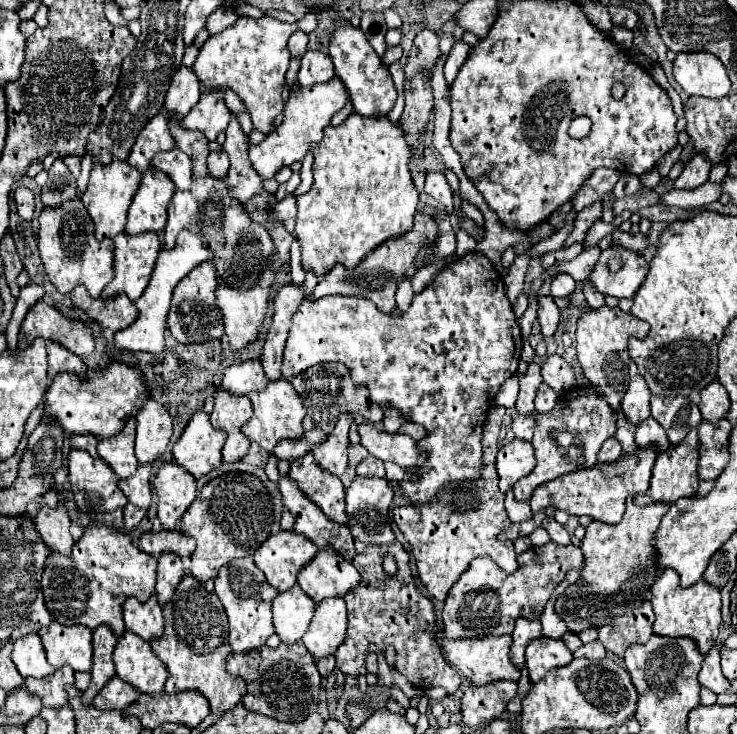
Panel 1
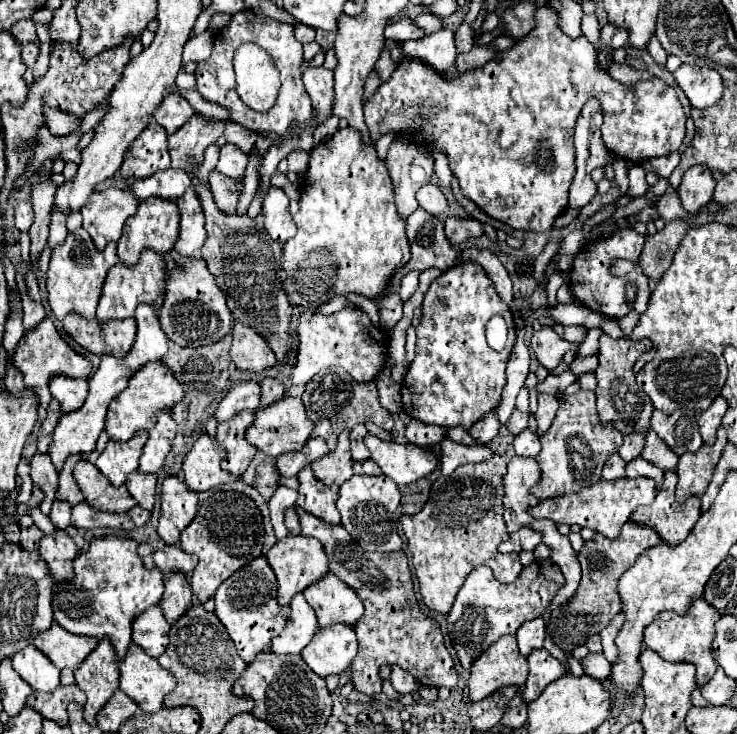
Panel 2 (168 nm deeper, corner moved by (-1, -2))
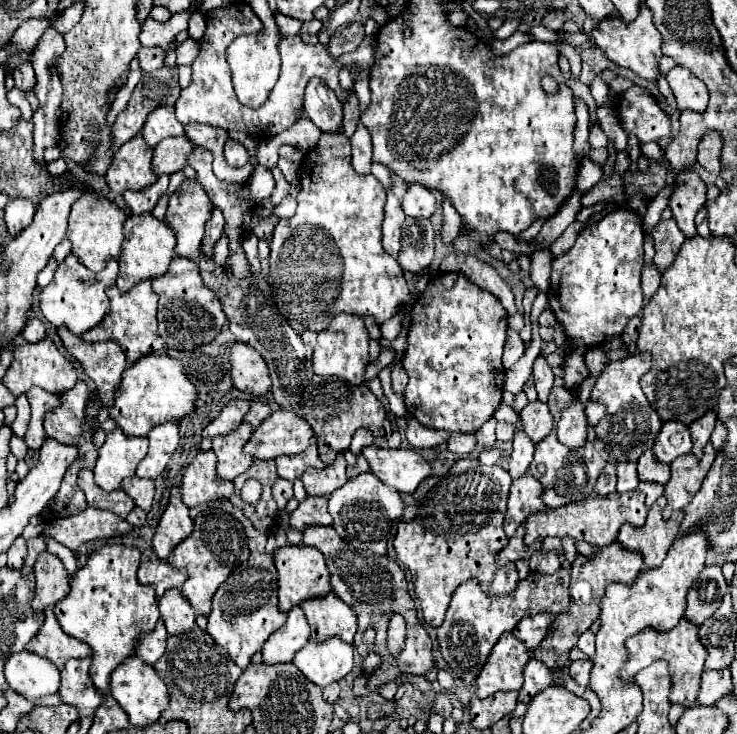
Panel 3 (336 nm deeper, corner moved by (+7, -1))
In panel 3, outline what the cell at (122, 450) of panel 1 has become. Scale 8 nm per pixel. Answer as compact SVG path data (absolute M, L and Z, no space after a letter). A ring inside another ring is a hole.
M118 427L106 435L104 445L98 451L94 479L104 491L114 491L120 481L134 475L136 465L148 451L146 437L126 437Z

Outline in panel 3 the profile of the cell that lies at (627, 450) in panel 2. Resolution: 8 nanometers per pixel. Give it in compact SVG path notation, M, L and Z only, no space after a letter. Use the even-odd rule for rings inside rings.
M624 461L618 463L618 491L634 491L638 485L638 473L636 473L636 463Z

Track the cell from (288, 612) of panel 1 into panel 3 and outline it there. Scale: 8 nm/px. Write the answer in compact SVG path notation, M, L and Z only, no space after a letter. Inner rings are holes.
M296 605L288 611L288 621L274 631L266 643L262 645L262 661L264 663L288 663L294 659L296 651L300 651L310 639L310 627L306 623L304 611Z

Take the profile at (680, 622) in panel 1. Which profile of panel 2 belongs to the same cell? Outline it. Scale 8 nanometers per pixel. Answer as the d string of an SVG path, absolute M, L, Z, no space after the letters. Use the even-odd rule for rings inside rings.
M694 600L690 610L684 616L678 616L674 612L660 612L644 630L644 644L646 648L654 650L658 656L662 656L668 662L690 662L696 666L696 684L706 684L714 672L716 662L712 656L712 640L716 636L714 624L720 618L720 612L710 608L706 600Z

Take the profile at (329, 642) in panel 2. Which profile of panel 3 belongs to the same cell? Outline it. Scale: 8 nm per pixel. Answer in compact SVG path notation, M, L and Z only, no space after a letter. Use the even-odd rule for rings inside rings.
M330 637L322 643L308 641L294 657L294 665L312 683L326 687L332 681L340 681L352 669L354 647L338 637Z

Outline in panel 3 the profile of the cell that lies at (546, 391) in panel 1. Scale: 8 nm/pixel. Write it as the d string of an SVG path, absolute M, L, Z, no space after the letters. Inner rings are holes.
M534 401L534 403L528 403L522 411L522 421L524 421L524 433L534 441L542 441L550 429L552 429L552 415L550 415L550 409L546 403L540 403L540 401Z

